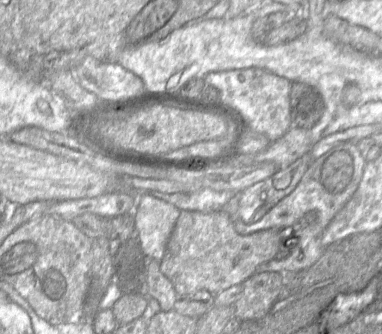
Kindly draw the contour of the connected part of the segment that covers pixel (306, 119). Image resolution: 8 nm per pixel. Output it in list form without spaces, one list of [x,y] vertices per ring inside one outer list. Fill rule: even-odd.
[[[293,82],[290,92],[292,125],[311,129],[321,118],[325,104],[320,92],[307,84]]]

